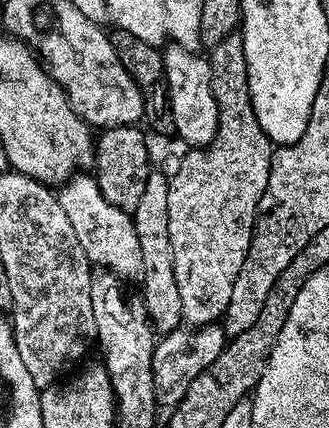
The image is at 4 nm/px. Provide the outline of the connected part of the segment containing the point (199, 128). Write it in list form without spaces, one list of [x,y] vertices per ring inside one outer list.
[[[168,46],[163,49],[164,76],[168,79],[168,102],[172,106],[170,119],[176,127],[175,135],[181,136],[188,143],[189,149],[204,148],[214,138],[218,130],[218,102],[214,102],[214,90],[210,86],[210,66],[207,59],[195,51],[179,46]]]

